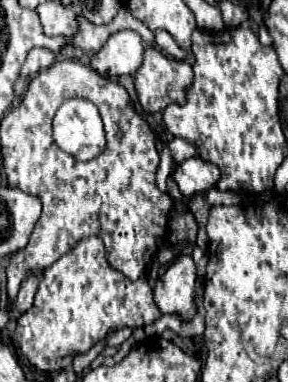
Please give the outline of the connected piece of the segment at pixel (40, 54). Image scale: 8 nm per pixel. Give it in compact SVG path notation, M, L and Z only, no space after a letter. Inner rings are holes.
M32 49L32 51L28 53L28 57L26 57L26 63L24 63L20 75L22 75L24 79L32 79L32 77L36 77L42 69L50 67L52 63L54 63L54 53L52 53L52 51L48 51L48 49Z

